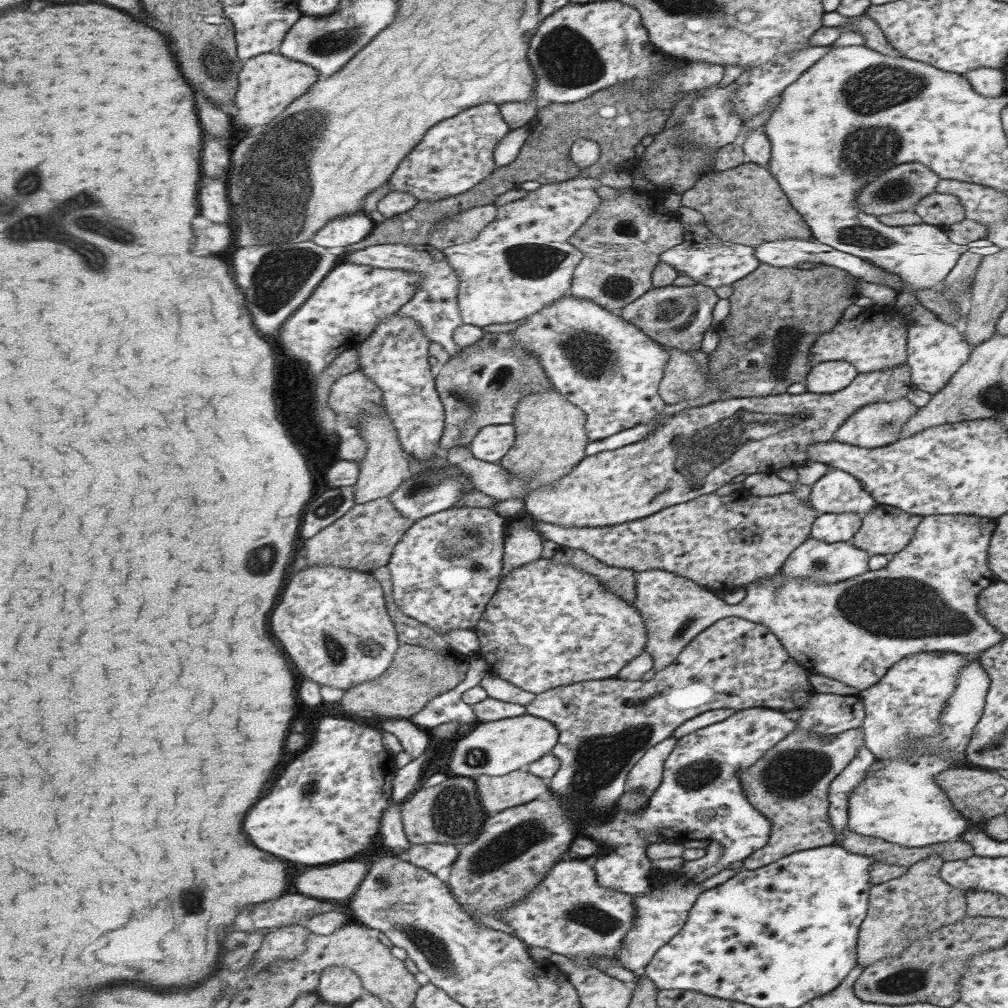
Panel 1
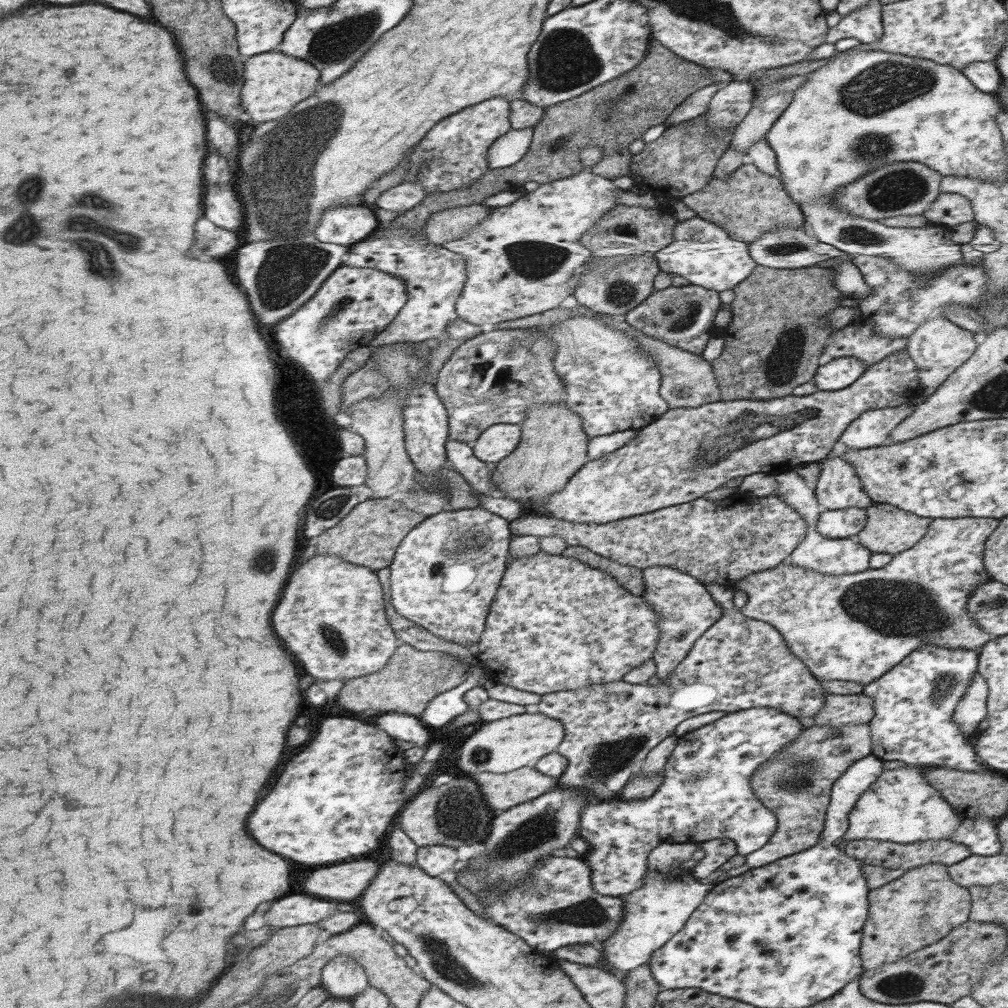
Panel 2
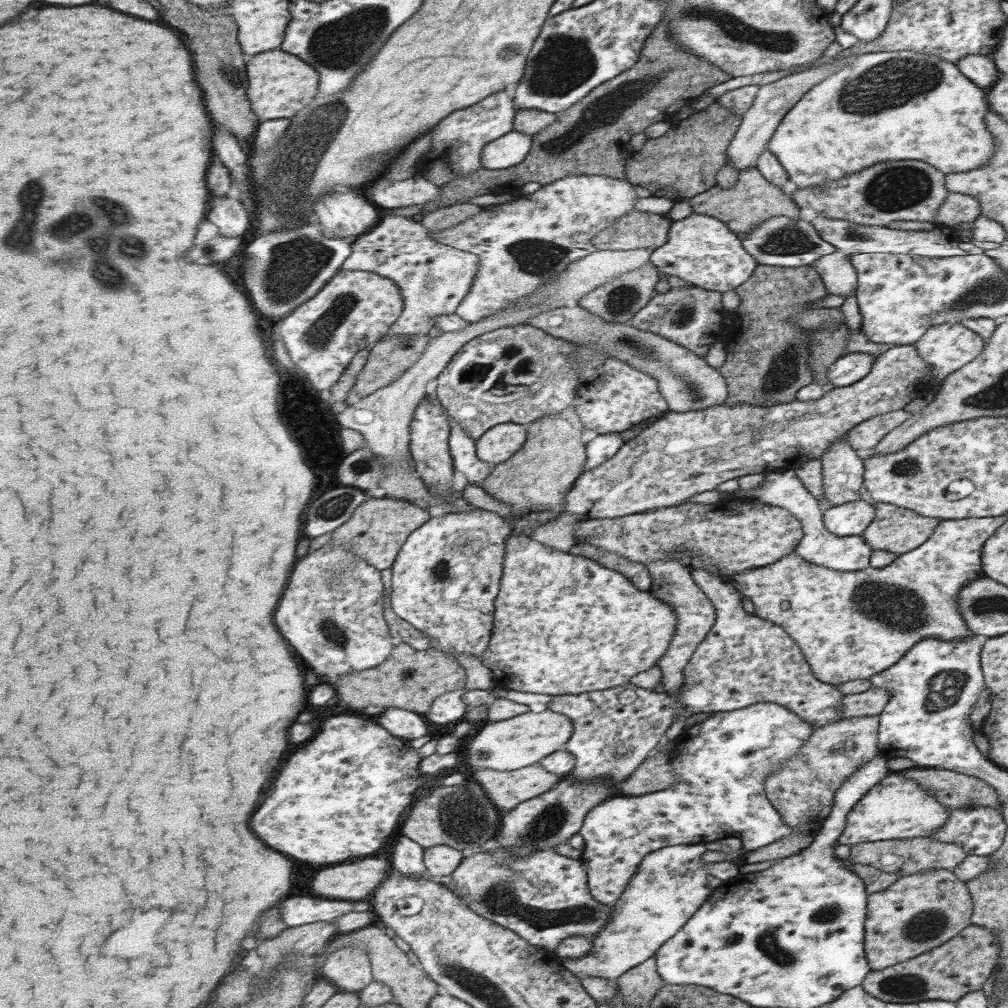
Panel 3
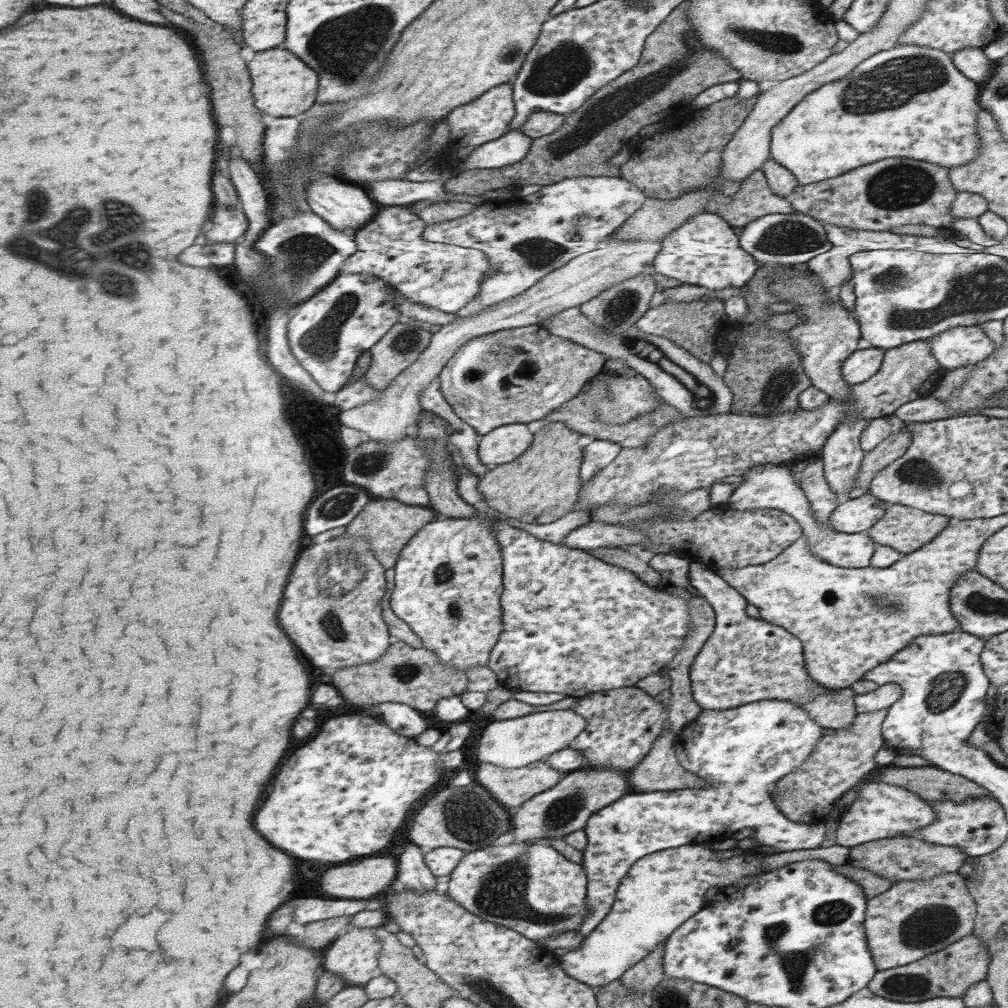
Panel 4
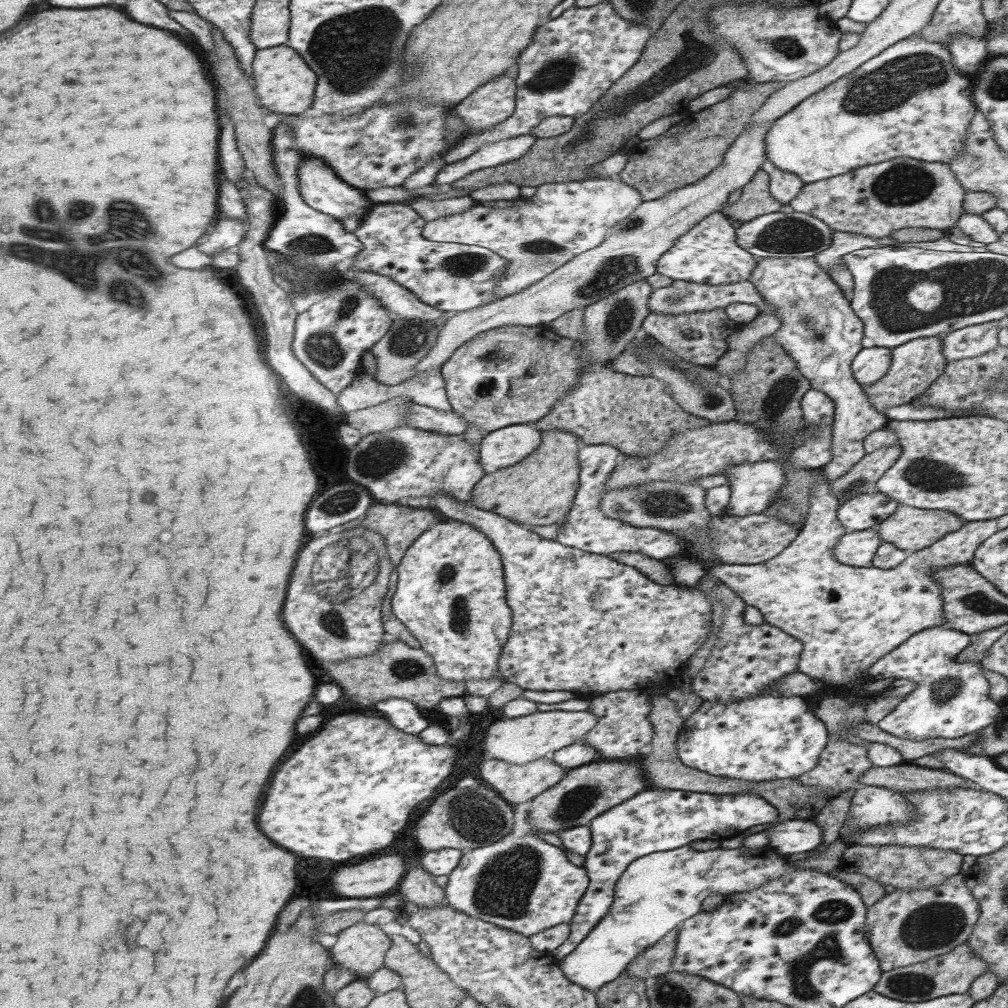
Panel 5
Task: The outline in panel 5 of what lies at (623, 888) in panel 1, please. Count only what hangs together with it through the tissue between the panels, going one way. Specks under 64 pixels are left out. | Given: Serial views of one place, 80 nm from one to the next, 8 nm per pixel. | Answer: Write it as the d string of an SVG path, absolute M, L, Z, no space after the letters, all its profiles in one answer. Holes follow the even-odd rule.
M767 694L741 702L701 702L682 722L676 736L676 755L691 769L742 781L793 780L815 768L829 740L827 727L807 710L805 697L781 697ZM647 788L632 796L628 801L613 806L611 809L601 813L599 817L593 818L587 824L592 834L592 846L584 855L584 863L582 864L589 877L589 886L579 903L579 908L576 910L576 917L569 924L569 938L551 951L553 957L557 958L558 961L562 960L606 916L615 897L615 884L631 862L651 853L664 852L688 845L693 841L703 839L721 841L742 834L745 830L749 830L751 826L761 826L761 824L767 824L765 831L768 832L768 837L770 838L767 846L772 846L780 855L787 856L799 854L799 852L808 852L821 844L821 829L811 819L781 819L780 811L777 810L777 807L774 807L763 796L745 792L709 794L679 789Z

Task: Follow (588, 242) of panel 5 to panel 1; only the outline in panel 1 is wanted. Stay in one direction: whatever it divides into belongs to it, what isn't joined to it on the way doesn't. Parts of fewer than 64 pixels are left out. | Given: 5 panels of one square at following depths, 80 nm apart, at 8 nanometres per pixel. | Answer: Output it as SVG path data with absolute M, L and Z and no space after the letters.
M576 176L566 181L554 183L545 183L534 191L527 191L522 199L517 199L505 205L496 206L496 220L493 220L484 230L481 230L475 238L469 242L454 244L445 248L446 261L453 267L453 270L459 275L459 301L457 302L460 317L463 324L476 327L489 326L489 324L505 324L505 322L517 322L521 318L529 317L532 314L539 313L547 305L551 305L557 298L565 297L570 294L573 274L577 263L584 257L584 253L570 243L572 234L575 233L581 225L587 221L596 208L600 205L602 199L595 193L595 188L601 186L601 182L596 178Z

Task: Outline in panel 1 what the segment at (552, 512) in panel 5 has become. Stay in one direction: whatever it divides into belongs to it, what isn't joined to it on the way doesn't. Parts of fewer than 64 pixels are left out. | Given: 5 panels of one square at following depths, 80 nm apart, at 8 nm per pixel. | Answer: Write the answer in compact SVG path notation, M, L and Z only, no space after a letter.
M552 390L527 395L517 406L516 420L511 423L515 428L516 439L508 455L497 463L514 474L527 477L529 490L560 481L580 460L587 456L588 436L585 430L584 411L568 402L563 394Z

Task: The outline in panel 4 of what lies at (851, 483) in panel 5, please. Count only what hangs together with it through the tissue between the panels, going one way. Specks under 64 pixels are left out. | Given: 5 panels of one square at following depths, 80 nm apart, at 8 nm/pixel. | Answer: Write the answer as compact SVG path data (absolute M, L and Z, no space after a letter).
M908 423L906 426L899 430L899 433L891 435L890 438L885 438L885 440L879 442L874 449L864 452L863 464L860 466L860 472L857 473L857 482L855 482L855 488L857 490L866 490L868 491L869 483L873 479L873 474L879 472L882 468L885 468L887 465L893 463L899 456L902 456L907 449L909 442L911 442L911 433L909 433L910 424L921 424L921 423Z

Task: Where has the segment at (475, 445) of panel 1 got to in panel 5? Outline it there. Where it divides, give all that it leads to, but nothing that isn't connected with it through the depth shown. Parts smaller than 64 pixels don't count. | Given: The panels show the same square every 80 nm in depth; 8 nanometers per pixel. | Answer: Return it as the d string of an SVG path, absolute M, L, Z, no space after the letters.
M518 423L489 431L480 441L477 454L487 475L525 459L540 447L540 443L538 430L533 430L527 423Z

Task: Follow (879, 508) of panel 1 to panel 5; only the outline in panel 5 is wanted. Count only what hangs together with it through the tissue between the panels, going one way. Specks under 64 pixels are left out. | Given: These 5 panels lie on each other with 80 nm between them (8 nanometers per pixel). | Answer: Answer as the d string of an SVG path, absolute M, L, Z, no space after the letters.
M899 504L895 513L877 524L877 530L883 543L888 542L895 548L910 553L932 546L946 534L960 529L964 521L960 516L944 510L925 510Z

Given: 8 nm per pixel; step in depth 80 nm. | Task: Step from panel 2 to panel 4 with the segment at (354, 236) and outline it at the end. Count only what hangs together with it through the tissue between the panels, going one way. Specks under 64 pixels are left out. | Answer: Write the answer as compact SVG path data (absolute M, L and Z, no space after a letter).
M330 176L315 177L309 183L305 200L315 215L321 216L336 229L345 232L354 233L362 229L380 211L377 202L369 198L361 186Z

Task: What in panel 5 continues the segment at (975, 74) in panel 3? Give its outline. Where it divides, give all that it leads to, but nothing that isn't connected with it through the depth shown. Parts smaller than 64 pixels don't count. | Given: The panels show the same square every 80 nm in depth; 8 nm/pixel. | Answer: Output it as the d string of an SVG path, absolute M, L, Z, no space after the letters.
M960 34L952 38L951 44L945 46L952 55L956 70L963 76L975 76L982 62L989 57L985 48L986 41L986 39Z

